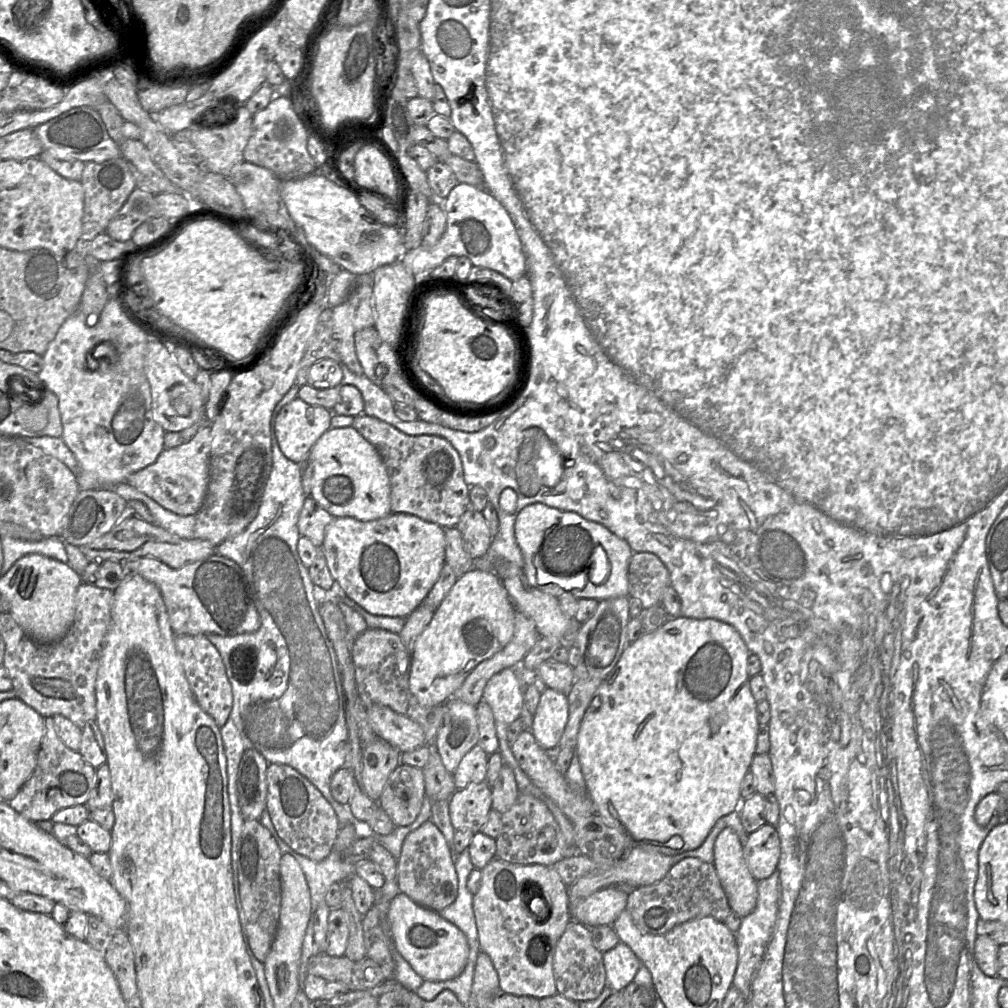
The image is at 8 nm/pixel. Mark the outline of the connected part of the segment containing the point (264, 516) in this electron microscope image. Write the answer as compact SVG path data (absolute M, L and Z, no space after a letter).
M294 384L272 412L272 469L256 517L241 533L216 547L216 554L233 560L245 573L261 625L251 633L205 636L216 647L225 665L233 695L229 717L233 720L245 749L255 749L268 763L289 765L306 777L330 803L338 819L337 838L331 853L323 861L315 862L295 852L279 837L267 809L259 818L259 822L275 838L282 854L290 854L297 860L309 887L311 915L299 965L299 990L303 990L305 979L309 975L308 963L314 955L315 912L324 901L330 886L347 881L354 874L354 866L357 865L345 861L345 851L356 841L354 817L348 805L338 803L330 790L333 774L345 765L349 751L349 735L338 661L319 613L319 602L340 601L338 606L352 639L356 639L368 628L380 628L400 634L406 618L378 616L367 612L352 599L344 596L336 581L327 592L315 587L308 568L299 557L298 518L308 495L302 487L300 464L285 457L275 433L278 413L297 397L299 388Z

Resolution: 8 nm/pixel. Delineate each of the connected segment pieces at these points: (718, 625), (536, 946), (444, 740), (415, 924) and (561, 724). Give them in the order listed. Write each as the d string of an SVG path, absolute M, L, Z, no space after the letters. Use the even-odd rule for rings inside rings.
M686 617L670 618L663 626L661 626L656 631L639 638L635 642L628 645L628 647L622 653L613 671L599 686L581 722L580 730L578 733L576 751L578 753L582 773L586 782L588 795L595 805L595 813L597 812L597 814L605 820L606 824L624 833L629 839L631 847L637 845L643 847L651 847L660 853L671 856L678 855L685 851L697 849L703 844L712 827L719 818L730 814L733 811L738 811L741 803L741 783L746 773L750 771L750 765L755 755L756 740L759 729L757 718L757 702L751 693L751 678L749 677L747 672L747 660L749 654L750 651L748 650L739 632L727 623L716 619L695 619Z
M498 857L481 872L481 886L474 895L473 909L480 951L491 958L498 973L500 990L538 999L555 995L555 950L572 920L568 886L551 866L514 864Z
M451 697L446 705L443 724L433 749L440 755L446 770L453 775L461 759L478 744L476 707Z
M403 893L389 902L388 920L396 950L427 981L448 981L465 969L469 945L465 934L439 913L419 906Z
M547 688L540 701L530 729L539 745L547 751L558 748L569 718L568 696Z

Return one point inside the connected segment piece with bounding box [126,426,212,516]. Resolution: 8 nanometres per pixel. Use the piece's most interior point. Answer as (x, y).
(178, 480)

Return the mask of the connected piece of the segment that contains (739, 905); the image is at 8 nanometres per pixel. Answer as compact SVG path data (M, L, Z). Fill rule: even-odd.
M725 828L718 834L713 865L731 910L741 918L751 914L757 905L759 881L751 874L743 844L732 828Z

